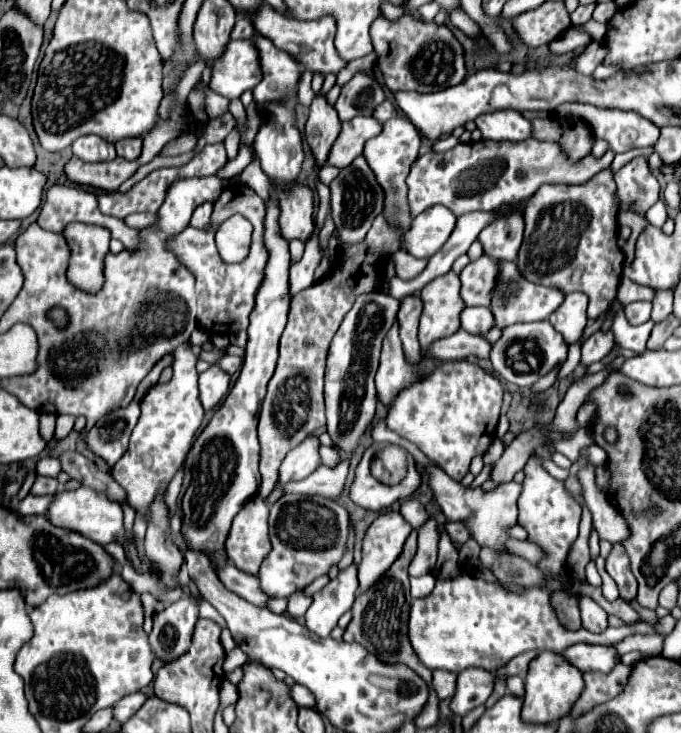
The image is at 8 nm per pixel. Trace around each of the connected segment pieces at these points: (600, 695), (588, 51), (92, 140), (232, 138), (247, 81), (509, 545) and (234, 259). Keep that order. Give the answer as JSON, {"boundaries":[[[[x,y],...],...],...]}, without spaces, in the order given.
{"boundaries":[[[[617,663],[617,667],[613,667],[613,671],[609,671],[609,673],[599,673],[599,671],[583,673],[585,689],[579,695],[579,699],[575,701],[571,713],[581,715],[599,703],[613,699],[617,693],[621,693],[623,685],[627,683],[629,673],[631,673],[631,667],[627,667],[623,663]]],[[[593,41],[589,47],[585,47],[585,51],[581,55],[575,57],[575,61],[579,61],[579,63],[575,63],[577,71],[581,71],[581,73],[593,73],[597,69],[597,65],[603,63],[605,55],[607,55],[605,41]]],[[[83,135],[73,141],[73,153],[89,163],[99,163],[99,161],[111,161],[117,157],[113,143],[105,141],[99,135]]],[[[233,129],[227,137],[225,137],[225,141],[223,141],[223,145],[225,145],[225,149],[227,149],[227,155],[229,155],[229,159],[233,159],[235,155],[237,155],[237,151],[239,151],[239,131],[237,129]]],[[[251,39],[231,41],[225,55],[215,63],[209,87],[227,97],[237,99],[243,91],[253,89],[263,79],[259,53]]],[[[509,539],[509,541],[505,543],[505,551],[513,553],[513,555],[519,555],[519,557],[531,561],[531,563],[535,563],[535,561],[541,557],[537,545],[531,545],[531,543],[519,541],[519,539]]],[[[235,214],[221,223],[217,231],[217,251],[225,263],[239,263],[249,253],[251,223]]]]}

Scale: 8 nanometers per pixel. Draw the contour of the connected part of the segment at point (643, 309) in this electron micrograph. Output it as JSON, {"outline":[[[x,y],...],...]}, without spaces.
{"outline":[[[635,301],[635,303],[629,303],[625,307],[625,315],[627,315],[627,321],[631,325],[641,325],[645,321],[649,321],[651,317],[651,303],[649,301]]]}

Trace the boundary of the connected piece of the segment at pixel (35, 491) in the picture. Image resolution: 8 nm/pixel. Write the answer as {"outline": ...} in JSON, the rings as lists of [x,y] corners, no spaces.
{"outline":[[[38,475],[33,483],[33,489],[30,490],[32,495],[49,495],[53,491],[57,491],[58,481],[56,478]]]}

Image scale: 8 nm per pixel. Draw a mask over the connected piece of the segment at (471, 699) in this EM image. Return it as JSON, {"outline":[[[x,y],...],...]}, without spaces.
{"outline":[[[475,667],[461,671],[457,677],[457,691],[451,701],[451,711],[463,717],[473,707],[483,705],[493,691],[493,683],[493,671],[481,671]]]}

